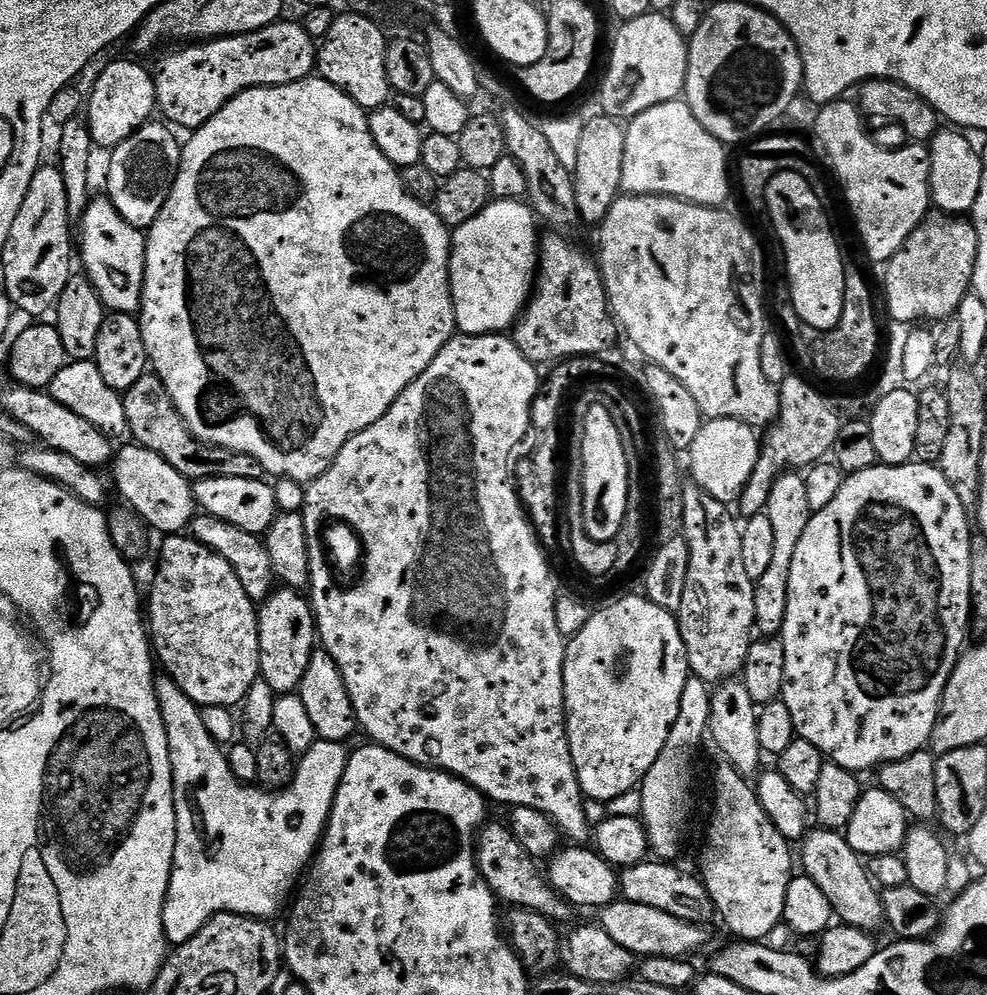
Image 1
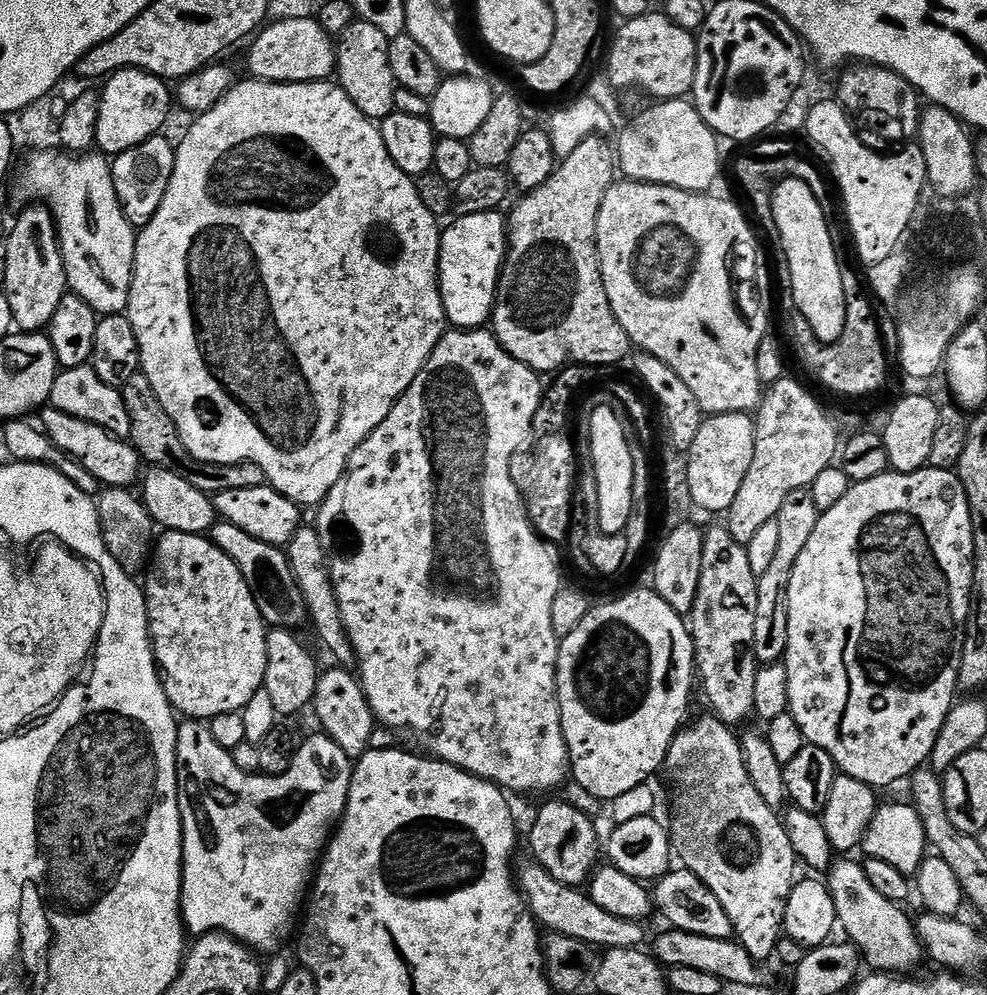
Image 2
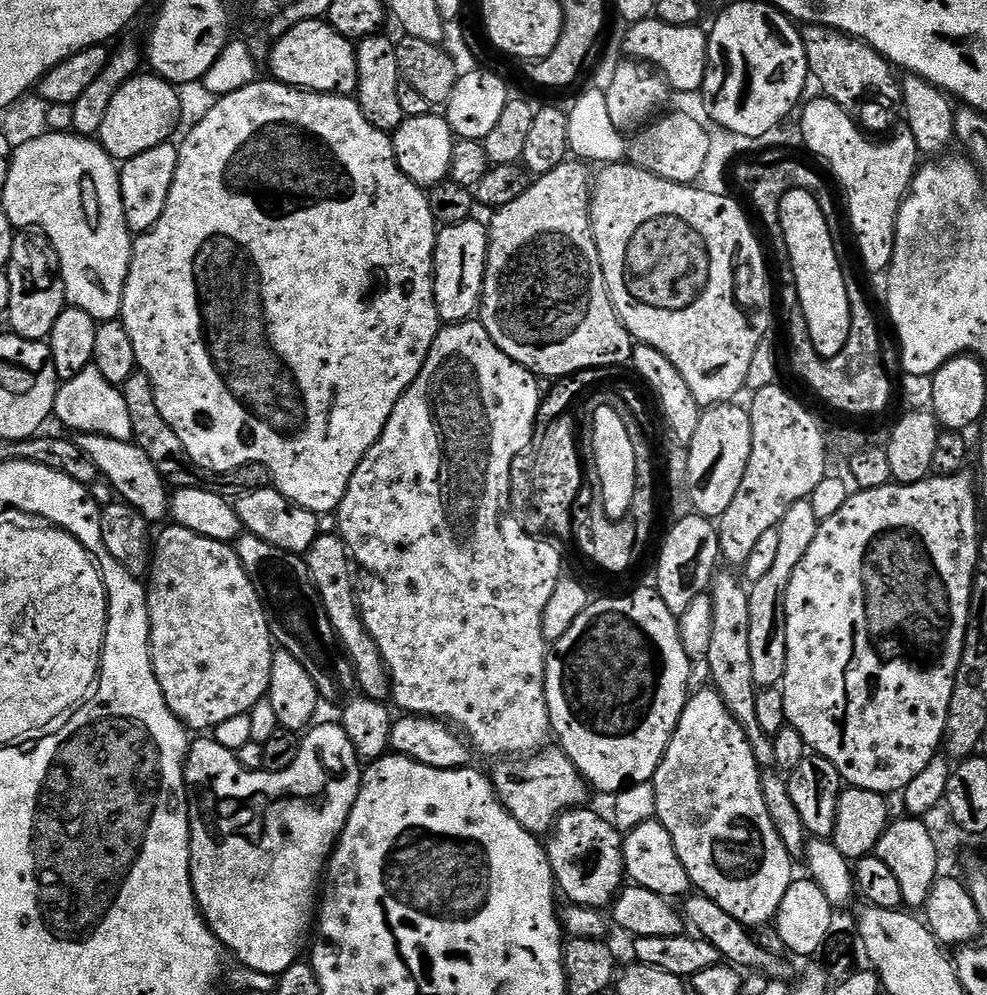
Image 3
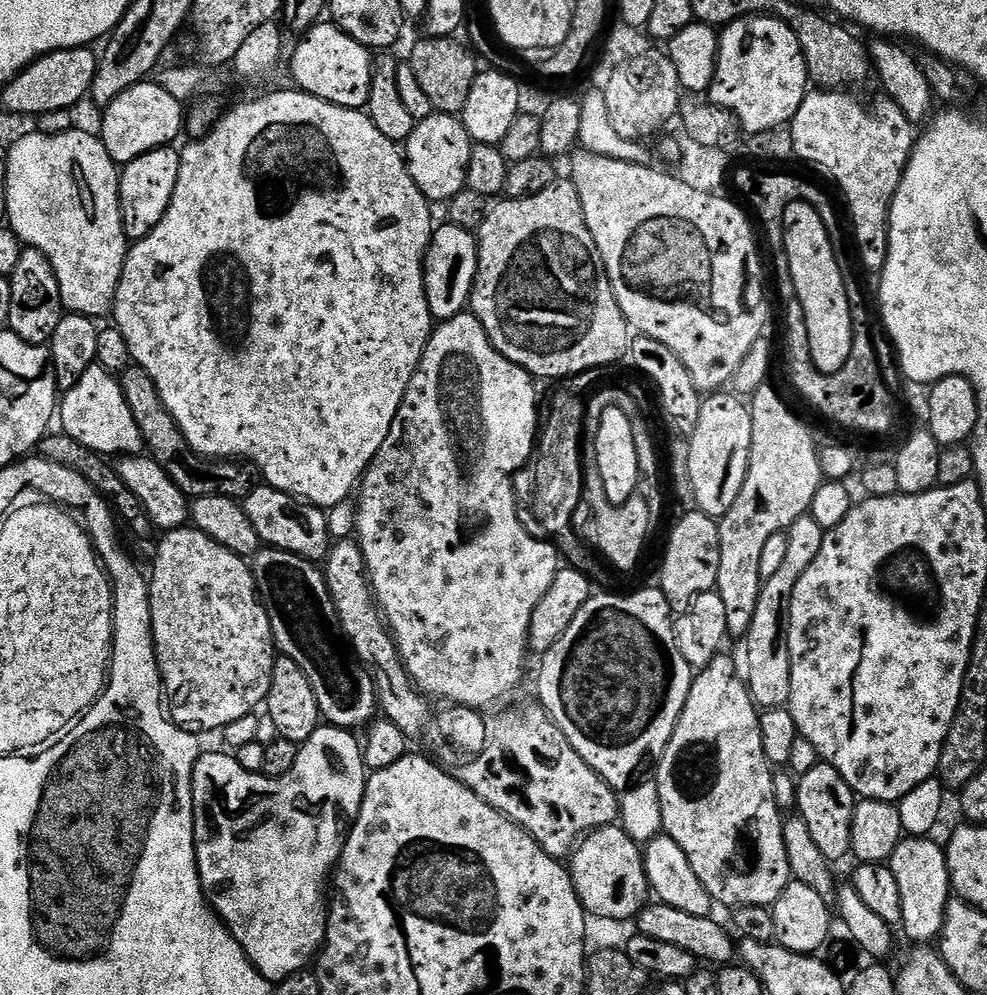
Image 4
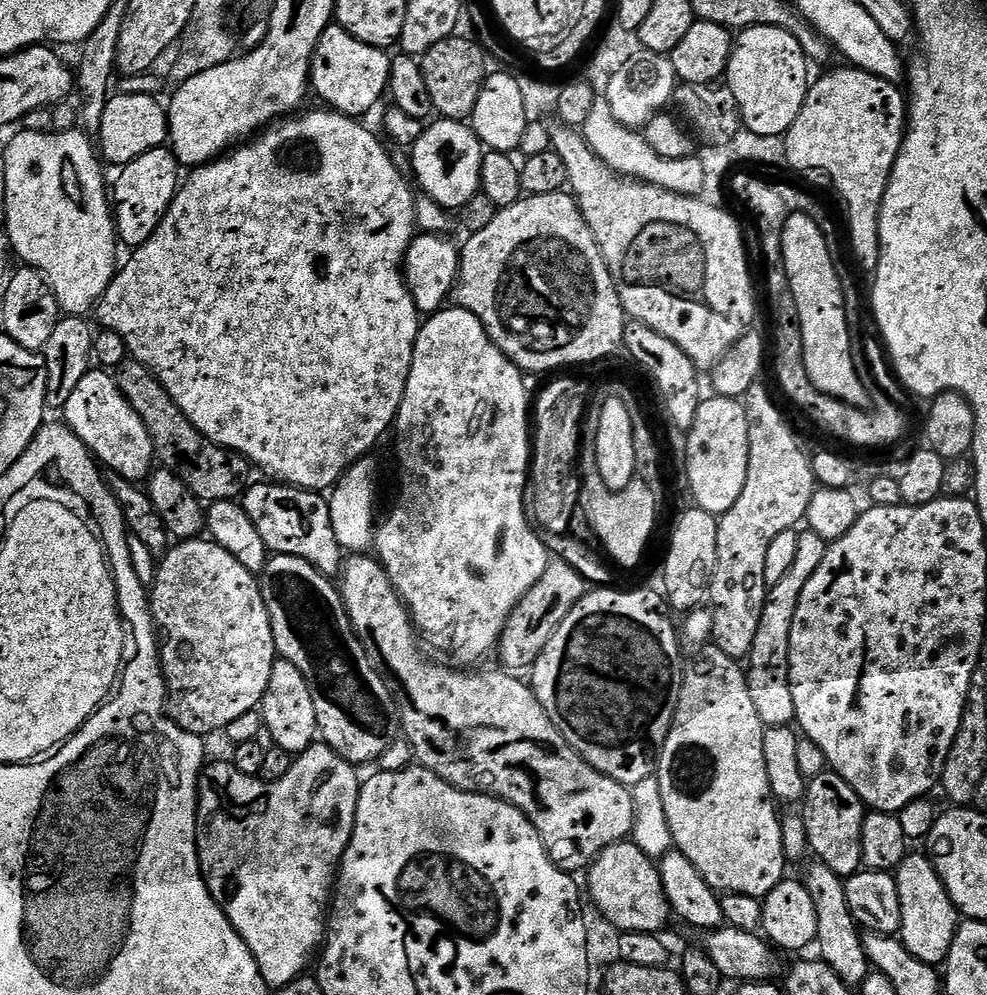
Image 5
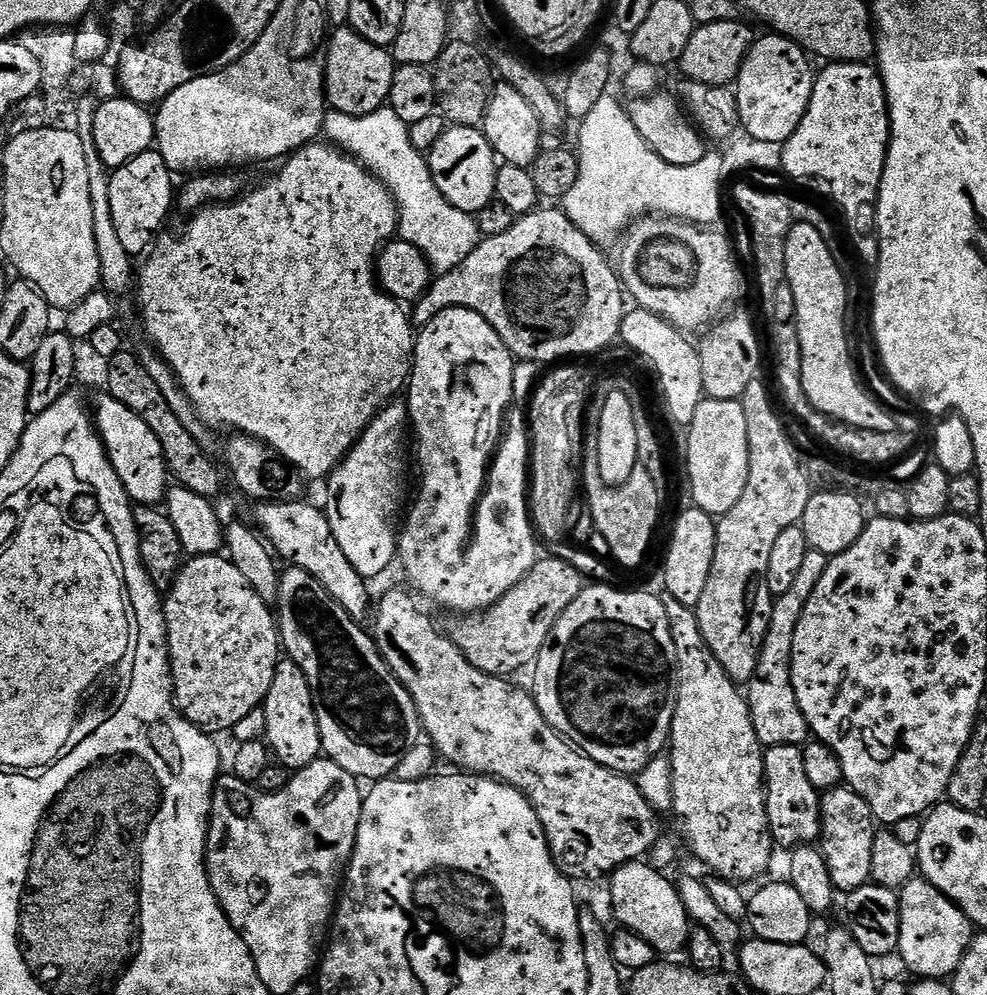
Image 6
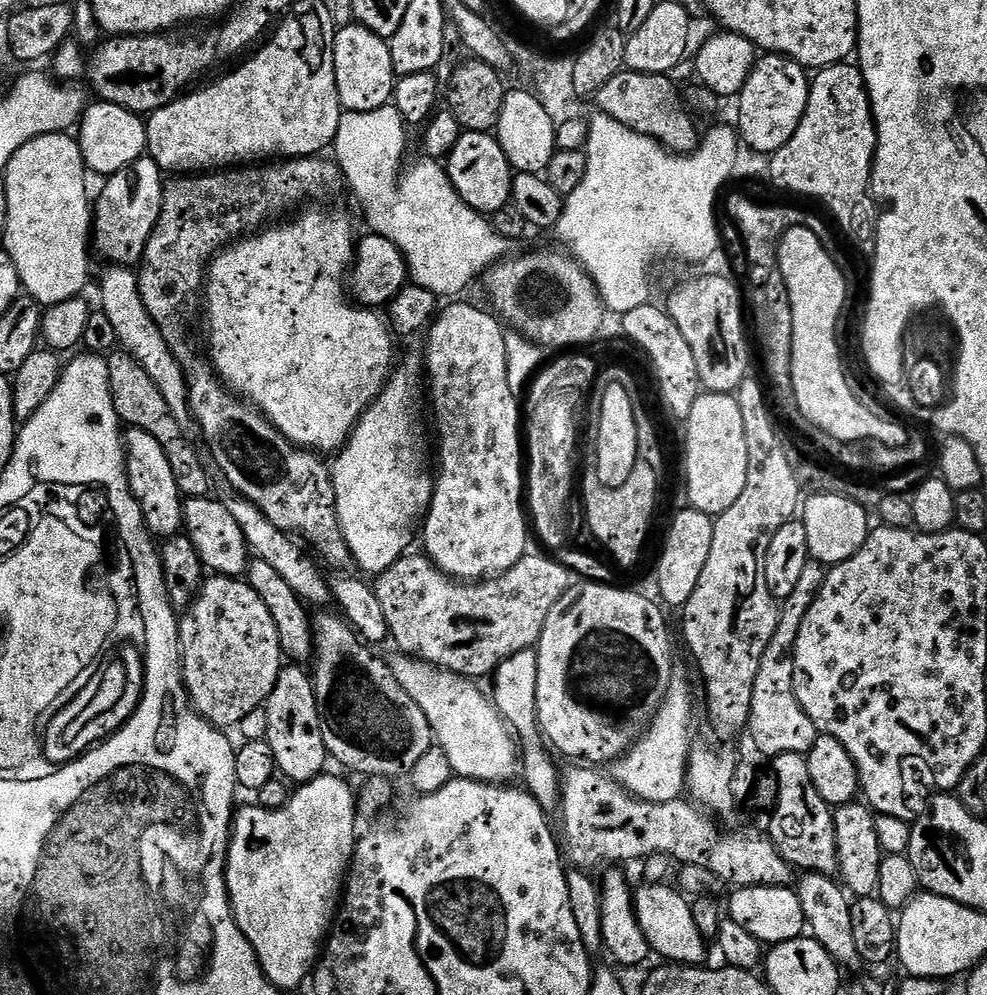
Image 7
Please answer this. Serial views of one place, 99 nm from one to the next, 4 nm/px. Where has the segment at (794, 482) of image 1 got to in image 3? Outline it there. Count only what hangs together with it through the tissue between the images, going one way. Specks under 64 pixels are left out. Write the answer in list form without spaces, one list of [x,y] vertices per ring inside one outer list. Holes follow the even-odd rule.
[[[811,499],[799,500],[786,510],[778,528],[778,555],[765,576],[751,585],[748,593],[750,602],[750,663],[754,666],[754,682],[757,689],[775,688],[783,685],[786,674],[786,590],[790,590],[790,578],[798,562],[814,543],[820,525],[818,514],[814,514]]]

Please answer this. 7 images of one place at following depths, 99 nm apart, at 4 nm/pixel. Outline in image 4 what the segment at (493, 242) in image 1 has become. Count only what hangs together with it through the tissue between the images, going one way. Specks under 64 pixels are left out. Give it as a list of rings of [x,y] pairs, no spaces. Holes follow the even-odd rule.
[[[449,222],[432,233],[428,251],[424,253],[424,290],[433,321],[443,322],[461,315],[469,307],[478,266],[476,236],[471,231]]]

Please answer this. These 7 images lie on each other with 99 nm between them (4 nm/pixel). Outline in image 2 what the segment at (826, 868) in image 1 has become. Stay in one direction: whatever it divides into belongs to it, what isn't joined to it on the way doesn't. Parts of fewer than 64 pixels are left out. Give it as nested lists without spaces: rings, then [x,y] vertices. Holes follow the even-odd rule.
[[[840,858],[833,863],[826,873],[826,883],[834,898],[834,910],[839,927],[862,957],[865,965],[876,972],[889,974],[908,974],[911,968],[925,959],[926,953],[921,944],[913,917],[907,916],[901,905],[890,902],[890,898],[882,898],[870,878],[866,878],[863,863],[856,858]]]

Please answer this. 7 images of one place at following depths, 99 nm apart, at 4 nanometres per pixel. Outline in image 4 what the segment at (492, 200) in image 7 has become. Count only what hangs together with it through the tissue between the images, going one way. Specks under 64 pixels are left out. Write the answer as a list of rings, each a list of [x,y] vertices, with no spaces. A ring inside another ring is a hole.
[[[436,112],[430,118],[416,121],[416,128],[406,141],[406,163],[408,172],[414,178],[418,190],[422,190],[422,194],[428,201],[442,200],[442,202],[449,202],[466,188],[466,170],[468,169],[473,143],[472,137],[464,128],[463,119],[456,116],[447,116],[445,112]]]

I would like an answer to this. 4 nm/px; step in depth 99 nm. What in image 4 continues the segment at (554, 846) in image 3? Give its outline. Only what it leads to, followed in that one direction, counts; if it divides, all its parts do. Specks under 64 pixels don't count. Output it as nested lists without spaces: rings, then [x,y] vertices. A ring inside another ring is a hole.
[[[619,823],[607,824],[604,828],[595,828],[592,832],[587,833],[575,845],[570,856],[571,860],[570,871],[574,890],[589,917],[597,916],[600,920],[628,920],[628,922],[632,922],[649,903],[650,889],[644,873],[644,854],[641,845],[636,844],[634,838],[630,838],[630,834],[626,834]]]

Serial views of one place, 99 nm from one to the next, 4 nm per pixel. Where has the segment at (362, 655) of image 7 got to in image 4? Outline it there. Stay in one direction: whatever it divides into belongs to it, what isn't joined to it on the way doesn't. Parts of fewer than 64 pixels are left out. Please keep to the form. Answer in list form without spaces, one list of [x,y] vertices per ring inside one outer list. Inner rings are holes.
[[[267,546],[261,547],[256,553],[250,567],[256,580],[256,591],[260,593],[260,603],[264,605],[270,618],[272,638],[276,642],[279,655],[290,658],[302,669],[302,674],[306,674],[314,689],[314,698],[318,698],[321,717],[333,728],[357,730],[356,728],[363,729],[371,724],[378,712],[376,687],[372,675],[356,659],[344,639],[344,631],[340,628],[340,619],[330,598],[323,571],[313,561],[284,552],[281,548]]]

